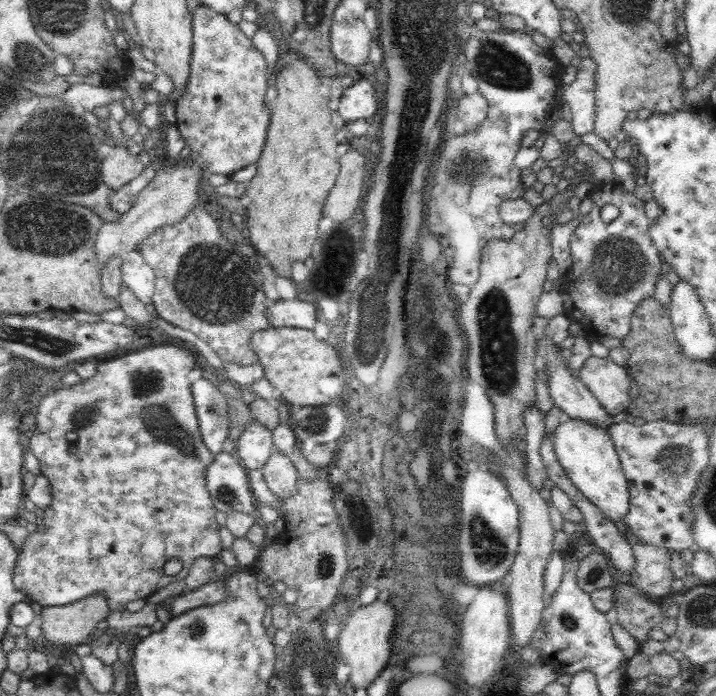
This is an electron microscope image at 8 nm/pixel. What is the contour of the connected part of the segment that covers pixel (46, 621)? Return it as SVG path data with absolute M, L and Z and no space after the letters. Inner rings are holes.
M90 595L82 600L61 606L43 607L42 639L49 643L80 645L88 636L97 632L97 624L110 612L106 595Z

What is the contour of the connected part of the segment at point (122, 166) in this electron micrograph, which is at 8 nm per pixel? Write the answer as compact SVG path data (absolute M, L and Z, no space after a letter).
M116 145L109 156L103 159L101 178L113 192L126 187L145 170L138 152L128 152L124 146Z

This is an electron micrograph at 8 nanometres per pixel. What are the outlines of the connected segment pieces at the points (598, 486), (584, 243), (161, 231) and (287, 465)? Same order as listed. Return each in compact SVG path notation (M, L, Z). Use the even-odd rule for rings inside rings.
M564 416L555 429L555 449L558 462L574 486L597 506L613 523L621 522L630 510L630 491L623 468L608 430Z
M615 181L598 183L592 197L592 210L582 216L580 224L574 228L570 236L570 252L572 266L557 285L562 294L563 301L570 302L572 308L567 316L571 321L580 323L586 335L595 335L598 338L624 338L631 329L632 315L636 308L648 298L654 297L658 276L665 269L664 261L660 258L658 250L652 245L649 236L649 219L645 216L644 202L631 192L626 191ZM611 204L618 208L618 218L605 224L600 216L602 207Z
M200 204L192 208L181 222L158 228L149 238L137 245L137 250L155 274L155 291L151 305L154 306L158 317L196 334L208 343L222 361L248 366L258 363L258 355L250 346L252 334L270 326L270 322L264 317L268 305L263 293L263 276L260 272L250 274L244 258L240 254L234 254L236 246L232 238L226 237L220 231L221 225L217 210L203 208Z
M274 450L261 469L271 493L278 497L288 497L296 493L299 474L290 461L290 456Z

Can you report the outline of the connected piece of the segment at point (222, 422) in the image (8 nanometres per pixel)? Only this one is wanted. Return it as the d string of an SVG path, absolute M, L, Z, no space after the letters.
M203 377L190 385L202 442L214 455L223 451L229 435L228 402L216 386Z

